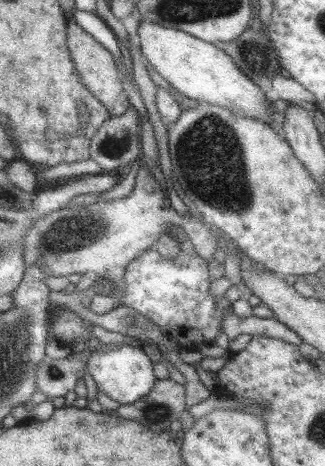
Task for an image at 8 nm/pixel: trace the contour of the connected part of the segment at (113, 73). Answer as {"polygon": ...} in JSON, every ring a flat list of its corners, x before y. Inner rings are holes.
{"polygon":[[74,20,68,23,68,45,70,56,73,60,75,69,81,77,87,90,98,98,99,102,108,110,111,117,121,116,132,104,128,101,127,95,122,87,120,73,116,68,116,63,111,55,100,42,97,42,88,32,85,32]]}

